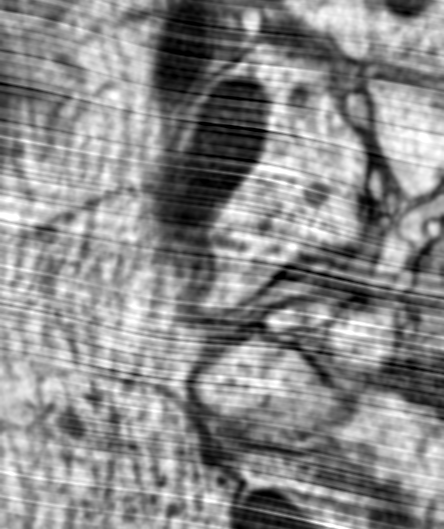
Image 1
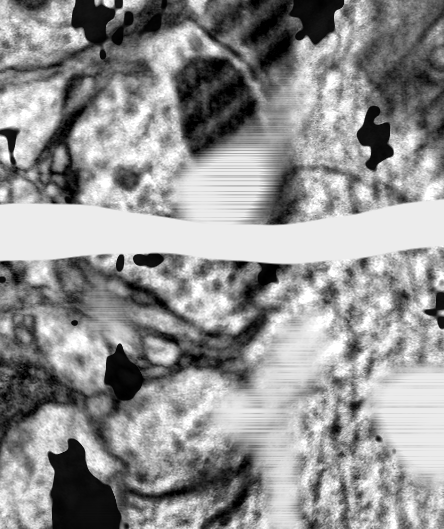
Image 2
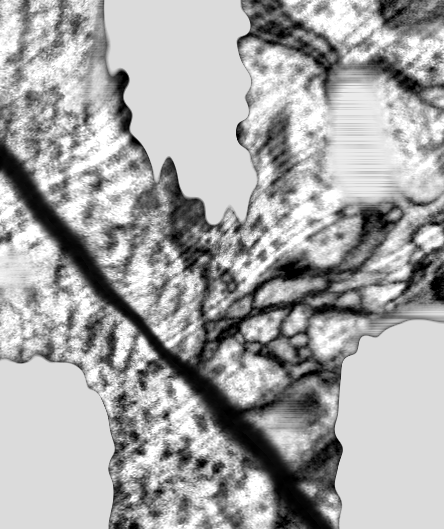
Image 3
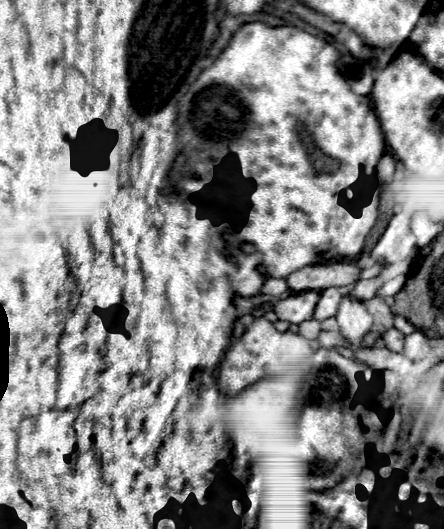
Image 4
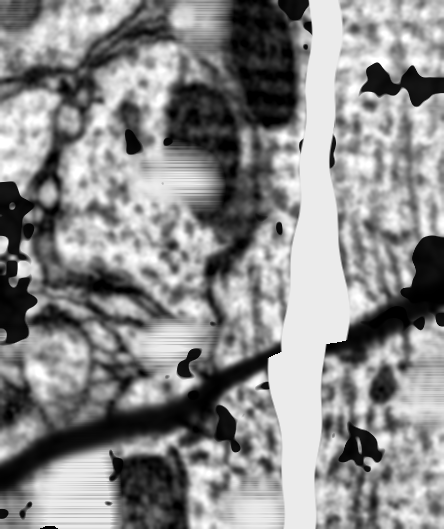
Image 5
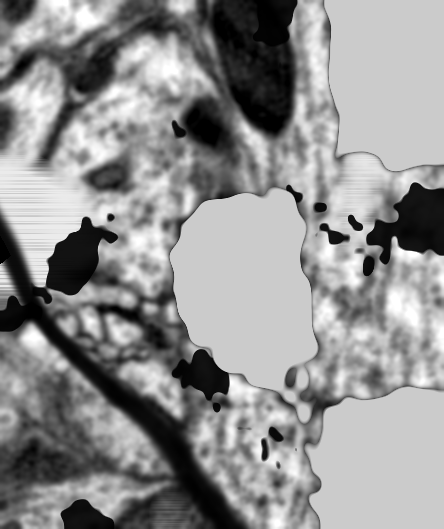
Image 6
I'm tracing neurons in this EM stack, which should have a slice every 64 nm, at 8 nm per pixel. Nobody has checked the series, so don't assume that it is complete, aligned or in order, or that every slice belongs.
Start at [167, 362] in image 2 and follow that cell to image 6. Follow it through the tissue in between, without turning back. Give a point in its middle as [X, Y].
[119, 332]

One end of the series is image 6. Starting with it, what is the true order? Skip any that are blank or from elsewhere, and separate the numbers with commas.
6, 4, 3, 5, 1, 2

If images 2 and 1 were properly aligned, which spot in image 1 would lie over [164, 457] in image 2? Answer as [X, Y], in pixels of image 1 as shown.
[277, 415]

